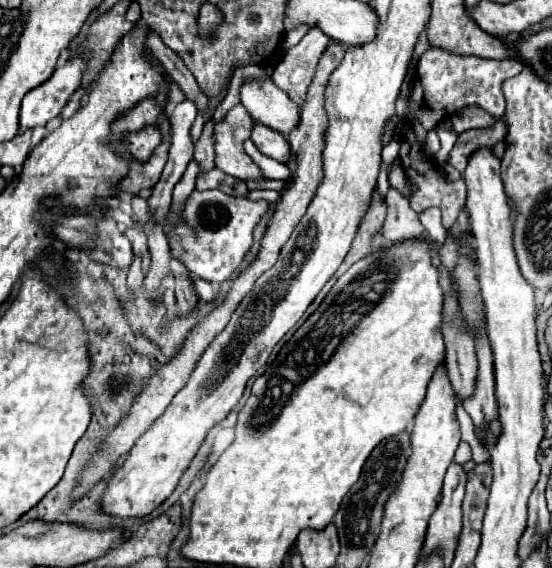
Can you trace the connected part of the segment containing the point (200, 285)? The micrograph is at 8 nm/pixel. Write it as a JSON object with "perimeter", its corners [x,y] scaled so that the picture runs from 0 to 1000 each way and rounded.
{"perimeter":[[[353,489],[357,496],[357,518],[364,528],[371,532],[389,532],[393,528],[393,518],[397,518],[397,507],[393,504],[379,504],[375,496],[364,496],[361,489]]]}

